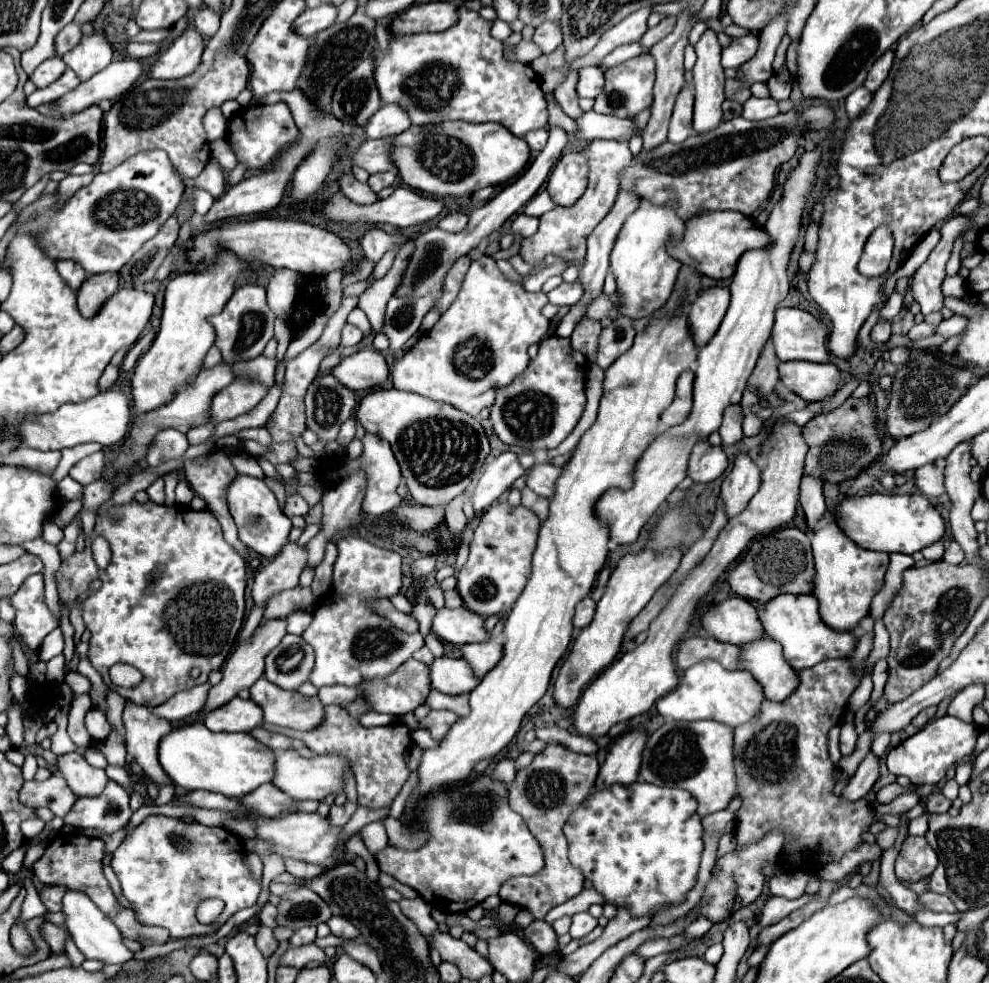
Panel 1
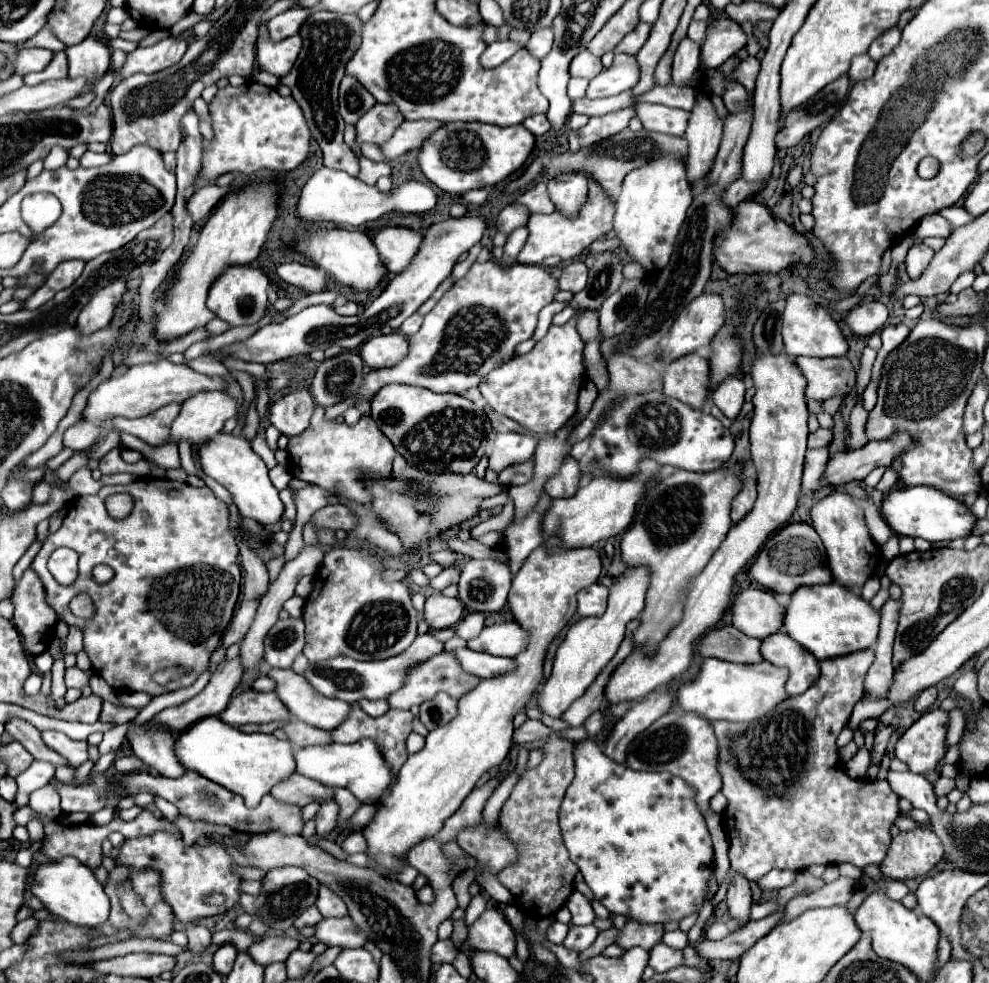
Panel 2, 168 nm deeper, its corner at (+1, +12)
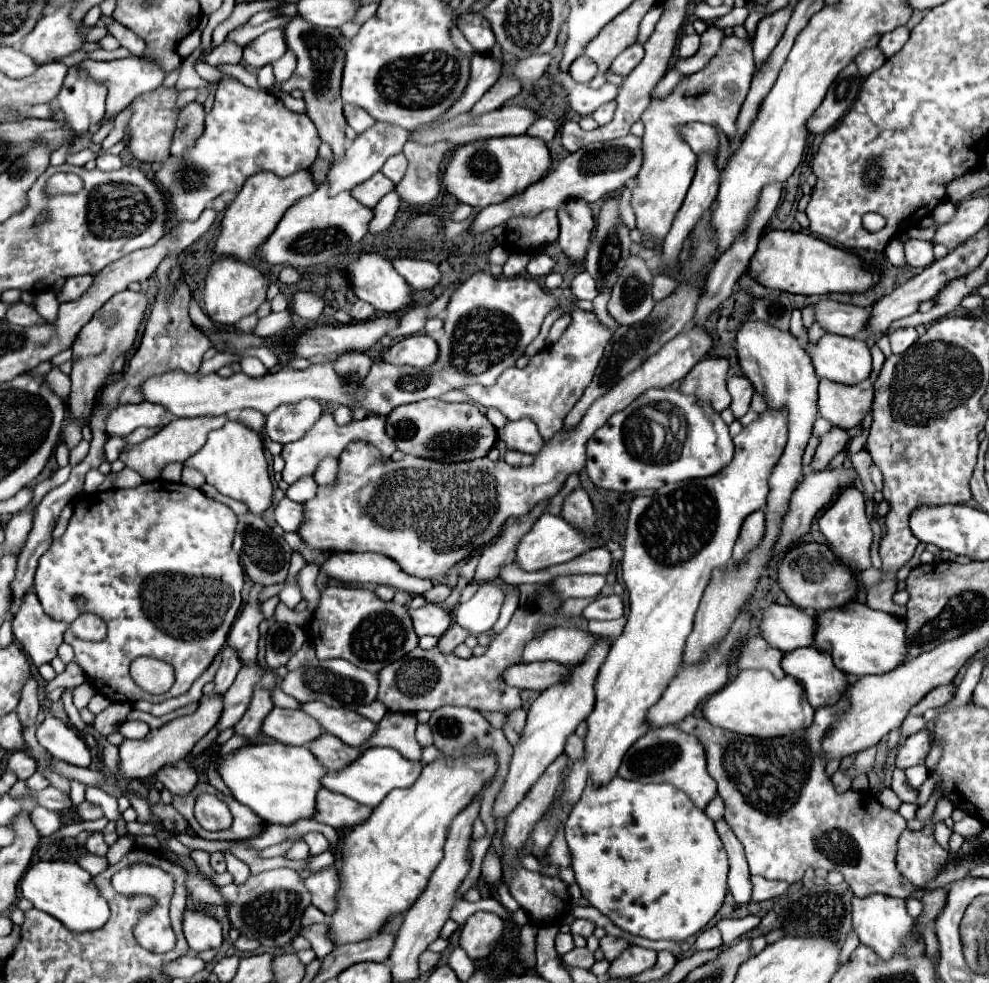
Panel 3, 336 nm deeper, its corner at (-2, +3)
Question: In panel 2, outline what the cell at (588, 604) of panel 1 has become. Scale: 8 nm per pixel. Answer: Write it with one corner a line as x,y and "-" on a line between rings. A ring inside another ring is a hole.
592,584
578,594
578,614
580,616
602,616
606,612
608,586

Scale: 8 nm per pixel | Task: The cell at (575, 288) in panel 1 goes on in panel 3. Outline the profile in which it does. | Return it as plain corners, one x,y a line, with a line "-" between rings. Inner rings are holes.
585,271
575,275
573,283
571,283
571,291
577,299
589,299
593,301
597,297
597,289
595,289
595,281
591,279
591,275
587,275

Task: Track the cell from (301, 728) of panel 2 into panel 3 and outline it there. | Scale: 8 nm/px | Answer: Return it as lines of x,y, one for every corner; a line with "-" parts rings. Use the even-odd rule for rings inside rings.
323,733
315,743
309,745
309,751
319,759
327,771
339,771
357,759
359,749
345,745
341,739
335,739
329,733

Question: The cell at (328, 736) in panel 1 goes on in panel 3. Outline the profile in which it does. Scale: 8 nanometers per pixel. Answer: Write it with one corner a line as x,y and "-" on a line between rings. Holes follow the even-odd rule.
389,711
379,721
375,735
371,735
371,739
367,739
367,743
361,749
383,745
383,747
397,749
407,761
419,761
421,747
415,741
415,727
417,727
415,715

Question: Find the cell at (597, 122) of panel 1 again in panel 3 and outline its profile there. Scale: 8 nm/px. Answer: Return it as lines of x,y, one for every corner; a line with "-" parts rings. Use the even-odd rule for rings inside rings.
685,123
683,127
679,127
679,133
693,147
695,153
701,153
701,151
717,153
717,131
711,125

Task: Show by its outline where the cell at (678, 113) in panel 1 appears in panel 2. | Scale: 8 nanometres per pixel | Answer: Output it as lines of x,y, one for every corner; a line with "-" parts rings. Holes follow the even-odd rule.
686,36
674,54
672,82
676,86
686,86
688,78
696,72
698,66
700,66
700,44

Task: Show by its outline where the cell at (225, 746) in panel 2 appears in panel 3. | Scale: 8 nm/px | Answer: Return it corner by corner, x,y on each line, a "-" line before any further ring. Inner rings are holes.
279,741
267,743
267,745
245,745
239,747
227,755
219,755
217,751
213,753
211,749
203,753
203,757
207,759
209,765
213,765
217,769
217,773
221,775
223,783
229,787
231,795
247,805
251,811
255,811
265,823
279,823
279,825
287,825
287,823
295,823
297,819
309,819
313,815
315,809
315,795
321,789
319,779
325,775
323,765
311,755
311,751
307,747
295,747
295,745
285,745

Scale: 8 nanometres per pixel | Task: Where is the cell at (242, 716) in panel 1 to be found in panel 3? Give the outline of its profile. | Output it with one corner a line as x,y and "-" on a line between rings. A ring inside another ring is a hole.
273,707
263,721
263,735
277,739
285,745
309,745
315,737
321,735
321,727
315,719
299,709
293,711

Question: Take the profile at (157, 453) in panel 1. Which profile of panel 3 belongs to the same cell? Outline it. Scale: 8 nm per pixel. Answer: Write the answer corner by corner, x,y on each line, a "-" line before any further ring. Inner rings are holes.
139,403
139,405
123,405
109,413
107,417
107,433
125,437
133,433
137,427
159,427
169,425
173,415
159,405

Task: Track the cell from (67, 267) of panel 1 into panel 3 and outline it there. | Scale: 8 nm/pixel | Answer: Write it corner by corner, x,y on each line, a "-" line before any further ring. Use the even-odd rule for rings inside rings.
79,275
79,277
69,277
67,281
65,281
65,285
61,287
61,291
57,293
57,299
59,299
59,303
63,303
63,301
75,301
75,299
79,299
87,289
89,289
89,285
91,285
91,281
93,281
93,277
91,275

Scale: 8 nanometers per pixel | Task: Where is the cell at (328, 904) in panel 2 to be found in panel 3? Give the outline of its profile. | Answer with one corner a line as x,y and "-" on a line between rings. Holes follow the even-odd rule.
327,867
319,873
313,873
305,879
307,889
313,895
313,905
317,909
321,909
327,917
331,917
335,913
337,901
335,901
335,893
339,889
339,881
337,881
337,873
333,867

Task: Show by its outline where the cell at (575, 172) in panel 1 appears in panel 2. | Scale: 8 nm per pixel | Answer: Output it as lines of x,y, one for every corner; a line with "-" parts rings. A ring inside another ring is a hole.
560,174
552,182
548,182
548,194
550,200
556,206
556,212
576,218
578,210
586,202
588,194
588,180
582,178
582,174

